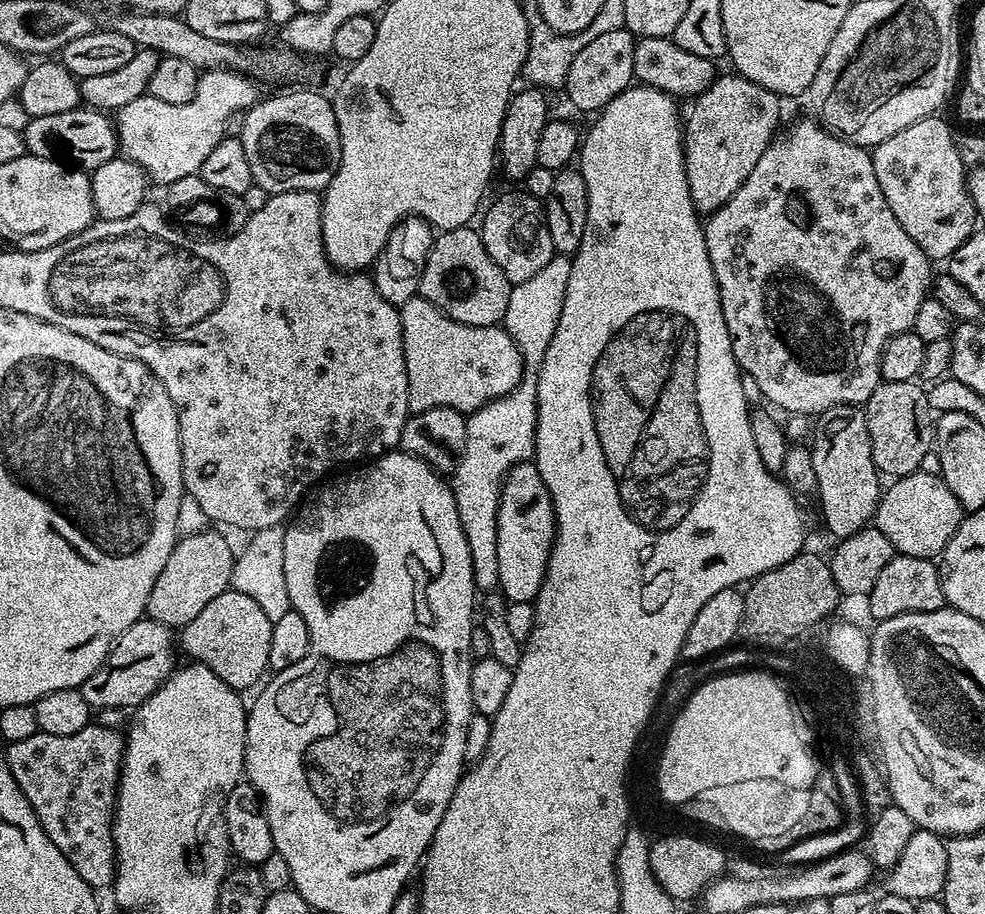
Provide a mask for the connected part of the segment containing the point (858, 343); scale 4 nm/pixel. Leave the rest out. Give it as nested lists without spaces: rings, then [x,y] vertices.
[[[812,118],[798,121],[781,140],[780,137],[773,139],[762,158],[758,158],[758,166],[750,170],[750,178],[746,178],[746,182],[738,186],[730,202],[726,202],[717,212],[707,217],[704,237],[706,250],[710,254],[710,266],[714,266],[714,278],[718,282],[722,314],[726,318],[726,330],[732,339],[736,365],[749,381],[752,379],[756,383],[757,390],[769,400],[764,399],[769,405],[777,404],[778,407],[785,408],[788,414],[805,418],[815,417],[839,404],[863,406],[868,401],[870,394],[874,394],[874,390],[882,383],[880,356],[886,342],[898,334],[912,331],[918,306],[922,306],[929,295],[930,285],[934,280],[933,265],[928,255],[920,249],[918,242],[914,242],[914,238],[910,238],[910,234],[906,234],[906,230],[902,230],[898,218],[894,218],[894,210],[890,210],[890,202],[886,202],[886,194],[882,194],[882,186],[878,186],[871,151],[832,135]]]

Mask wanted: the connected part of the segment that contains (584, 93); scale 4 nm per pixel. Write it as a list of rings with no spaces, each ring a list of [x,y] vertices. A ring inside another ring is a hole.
[[[627,28],[610,30],[594,38],[578,50],[574,62],[570,62],[570,70],[566,74],[563,91],[568,92],[568,100],[580,112],[599,113],[618,94],[622,94],[634,80],[634,46],[637,37]]]

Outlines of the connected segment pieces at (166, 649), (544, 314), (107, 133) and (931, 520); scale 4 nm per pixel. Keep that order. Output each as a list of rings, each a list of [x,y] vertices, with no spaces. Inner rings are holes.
[[[151,614],[143,616],[138,626],[134,626],[134,630],[130,630],[130,634],[118,642],[112,657],[100,667],[98,674],[84,683],[84,693],[86,698],[90,698],[93,709],[96,712],[120,708],[140,710],[150,704],[164,688],[181,677],[190,665],[186,649],[180,645],[182,634],[179,624]]]
[[[556,254],[550,262],[546,262],[546,266],[542,266],[542,270],[538,270],[538,274],[526,278],[526,282],[512,285],[510,303],[506,306],[502,327],[518,346],[520,357],[524,360],[524,375],[520,377],[514,390],[510,390],[504,396],[497,396],[495,400],[489,400],[478,411],[468,416],[466,450],[462,450],[462,458],[455,472],[450,476],[454,502],[458,506],[458,518],[462,522],[462,530],[470,546],[474,582],[480,590],[492,590],[498,585],[498,522],[496,519],[500,490],[504,487],[504,477],[516,464],[531,461],[536,455],[536,373],[542,366],[542,358],[546,358],[550,338],[554,338],[554,330],[558,328],[558,318],[562,314],[562,302],[566,298],[566,282],[570,282],[571,269],[571,259]]]
[[[78,107],[74,110],[66,110],[66,114],[46,114],[45,116],[33,116],[31,119],[27,121],[28,125],[23,125],[22,131],[24,134],[24,150],[27,155],[37,156],[38,158],[46,158],[47,160],[58,160],[61,162],[67,162],[72,166],[79,166],[84,170],[91,170],[93,168],[97,168],[98,166],[102,166],[106,162],[110,162],[111,160],[117,159],[118,156],[118,141],[116,138],[116,125],[113,123],[111,119],[105,113],[89,107]]]
[[[935,471],[911,472],[909,476],[893,479],[889,484],[892,485],[889,488],[887,485],[880,493],[880,505],[874,517],[876,529],[890,538],[893,549],[901,556],[927,560],[939,557],[966,515],[958,498],[950,494],[944,479]]]

